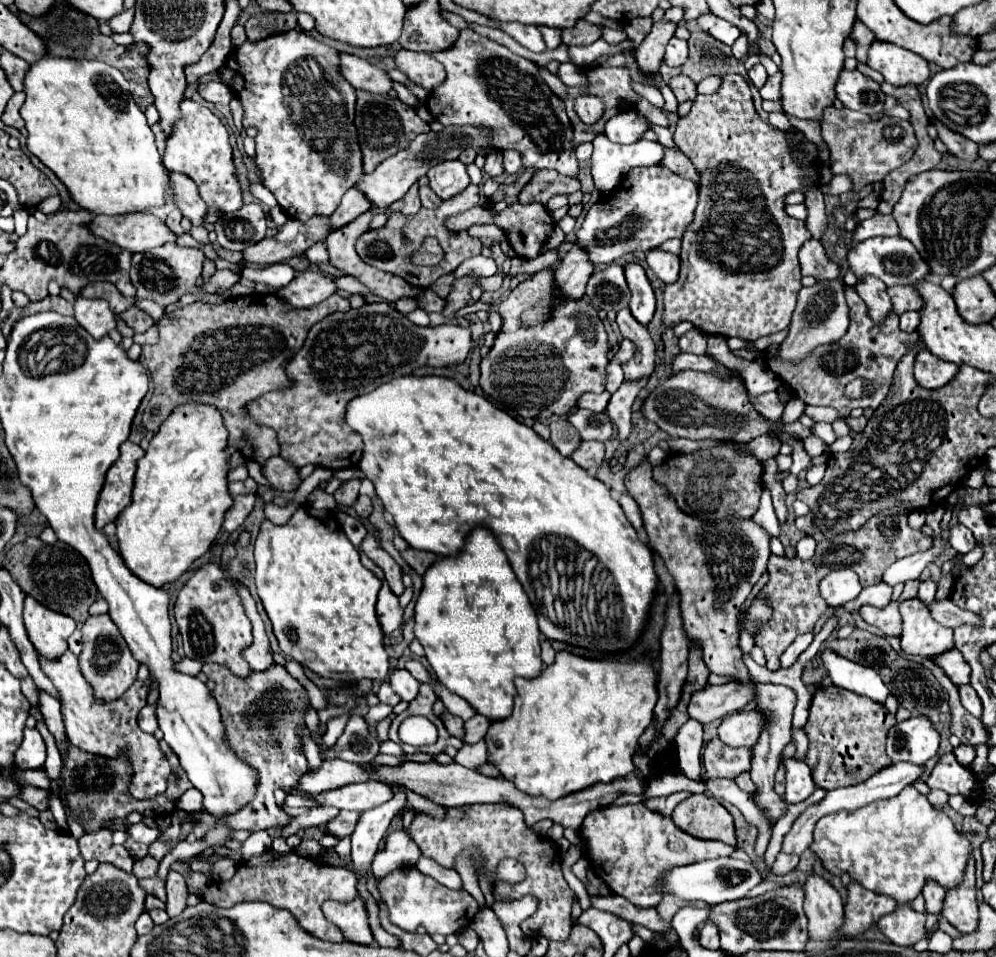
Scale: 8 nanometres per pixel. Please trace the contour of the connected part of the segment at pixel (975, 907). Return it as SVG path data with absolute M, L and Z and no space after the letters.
M969 862L965 882L957 890L947 890L941 916L947 918L961 934L971 934L977 930L979 904L975 896L975 862Z

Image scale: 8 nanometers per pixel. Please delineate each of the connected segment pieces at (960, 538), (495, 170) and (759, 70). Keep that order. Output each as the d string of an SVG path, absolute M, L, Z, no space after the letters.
M957 524L949 530L949 544L959 552L959 554L967 554L975 548L975 538L973 532L969 528L965 528L963 524Z
M499 150L489 152L483 170L485 170L489 176L501 176L501 174L505 172L505 170L503 170L503 152L499 152Z
M757 64L753 70L749 70L749 80L751 80L751 84L759 90L759 88L763 88L763 84L767 82L767 72L765 72L765 68L761 66L761 64Z

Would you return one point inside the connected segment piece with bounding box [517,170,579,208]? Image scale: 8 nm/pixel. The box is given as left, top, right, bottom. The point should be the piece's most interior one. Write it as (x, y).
(545, 184)

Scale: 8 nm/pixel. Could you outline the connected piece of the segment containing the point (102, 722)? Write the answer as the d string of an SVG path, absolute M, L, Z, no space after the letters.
M67 650L57 662L45 662L45 658L41 658L41 668L49 676L49 680L57 686L63 698L61 712L63 712L67 736L73 742L73 746L77 746L79 750L91 752L95 756L103 756L103 758L119 758L119 754L123 754L131 762L131 768L133 768L129 792L135 798L151 798L151 796L163 794L167 788L169 772L171 772L169 762L165 754L161 752L155 736L145 734L137 726L137 716L139 716L139 710L147 704L147 694L149 694L153 676L149 676L147 680L135 678L133 686L129 686L129 690L113 702L99 702L95 698L93 686L81 674L79 660L73 652Z

